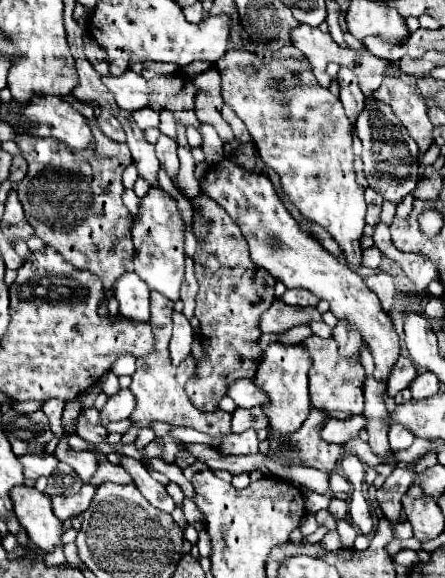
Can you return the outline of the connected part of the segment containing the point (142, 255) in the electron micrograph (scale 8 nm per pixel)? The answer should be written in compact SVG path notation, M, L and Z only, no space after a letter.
M149 188L139 200L139 212L133 216L131 238L135 244L135 272L151 290L161 292L169 300L179 300L181 282L185 276L185 224L177 206L177 200L161 188Z

